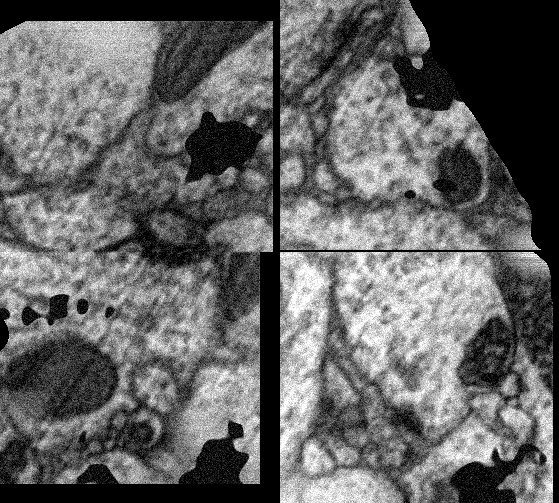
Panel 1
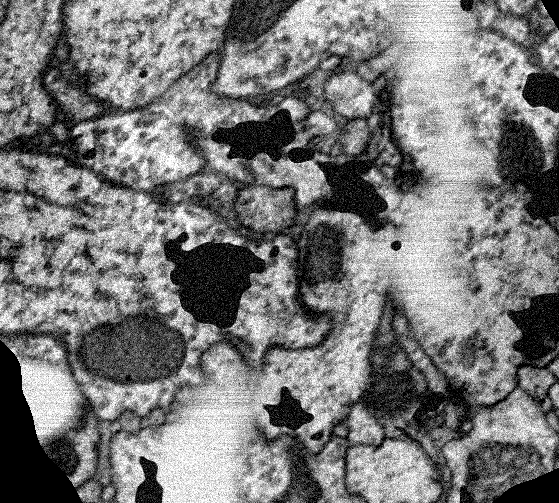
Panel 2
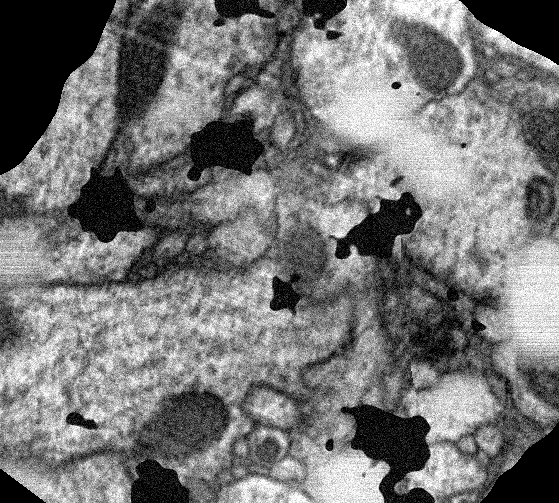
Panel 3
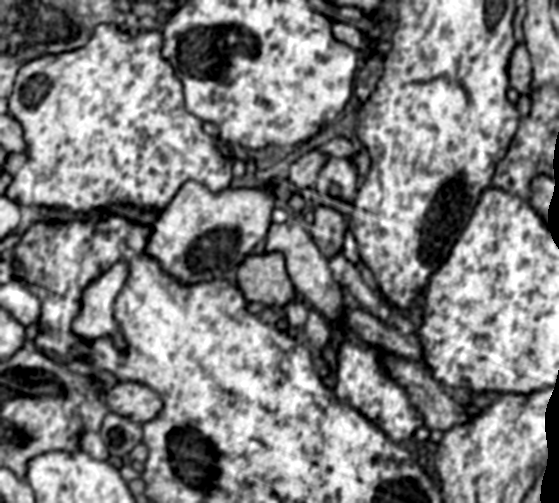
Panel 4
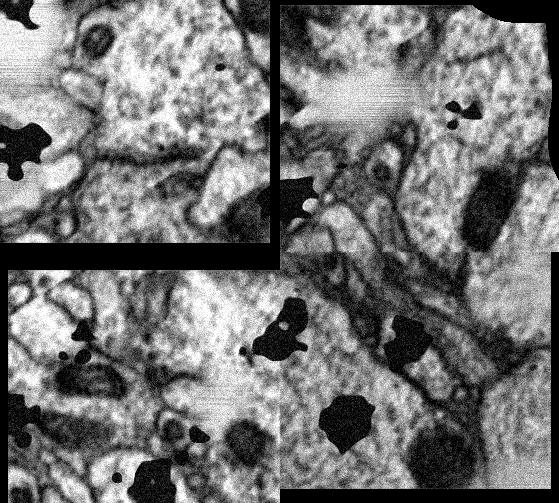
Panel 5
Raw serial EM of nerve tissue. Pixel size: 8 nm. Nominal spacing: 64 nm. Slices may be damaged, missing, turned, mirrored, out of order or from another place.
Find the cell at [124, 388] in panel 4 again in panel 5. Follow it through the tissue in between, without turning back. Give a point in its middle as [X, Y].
[189, 396]

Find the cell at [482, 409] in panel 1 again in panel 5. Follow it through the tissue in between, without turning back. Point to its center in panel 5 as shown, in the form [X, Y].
[76, 83]

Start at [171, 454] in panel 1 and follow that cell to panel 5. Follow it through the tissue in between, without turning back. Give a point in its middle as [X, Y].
[160, 449]

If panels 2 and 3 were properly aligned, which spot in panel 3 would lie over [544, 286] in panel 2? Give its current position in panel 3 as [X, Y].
[516, 169]

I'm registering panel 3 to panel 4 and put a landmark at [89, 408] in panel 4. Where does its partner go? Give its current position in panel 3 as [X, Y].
[307, 442]

